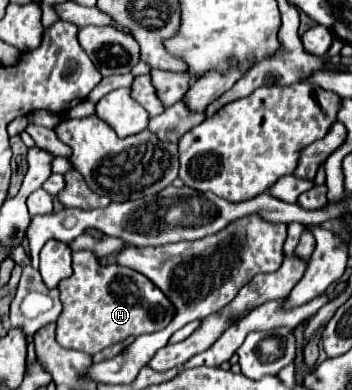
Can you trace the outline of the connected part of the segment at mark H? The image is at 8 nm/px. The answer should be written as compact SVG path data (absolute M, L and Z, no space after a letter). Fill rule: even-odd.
M90 250L74 252L72 258L74 274L58 284L64 310L58 318L56 338L64 348L94 356L124 338L158 332L172 320L172 302L142 274L118 264L100 266Z

